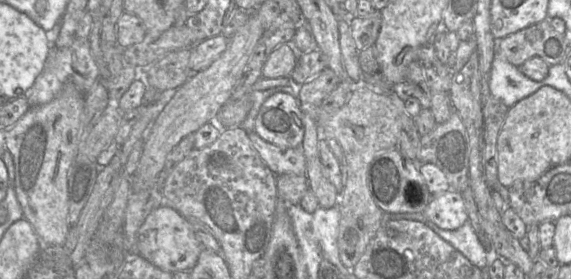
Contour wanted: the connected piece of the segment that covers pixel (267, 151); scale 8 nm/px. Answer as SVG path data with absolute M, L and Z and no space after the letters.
M253 130L248 133L252 146L267 167L276 175L306 175L306 161L302 147L280 148L264 141Z

